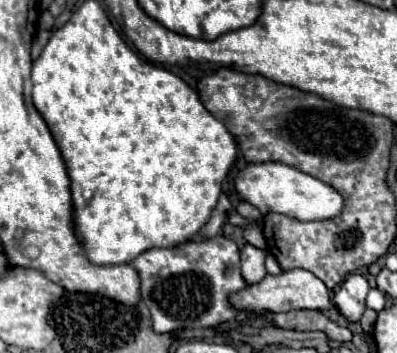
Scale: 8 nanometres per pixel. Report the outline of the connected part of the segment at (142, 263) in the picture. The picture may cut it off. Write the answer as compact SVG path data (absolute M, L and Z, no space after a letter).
M224 235L186 241L174 247L152 247L138 255L132 265L140 273L142 301L152 313L152 327L156 333L170 333L186 327L244 323L250 317L246 311L230 311L230 303L226 303L226 295L246 289L248 283L240 273L238 245Z

